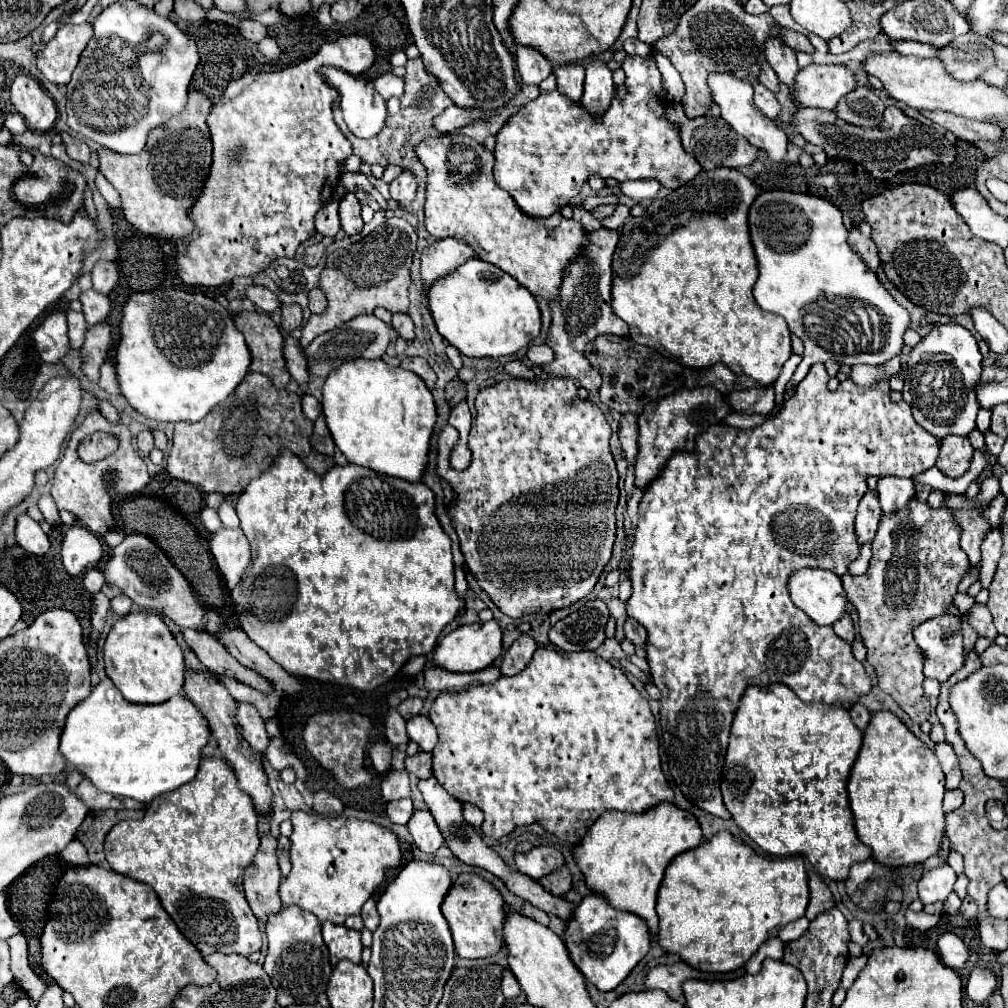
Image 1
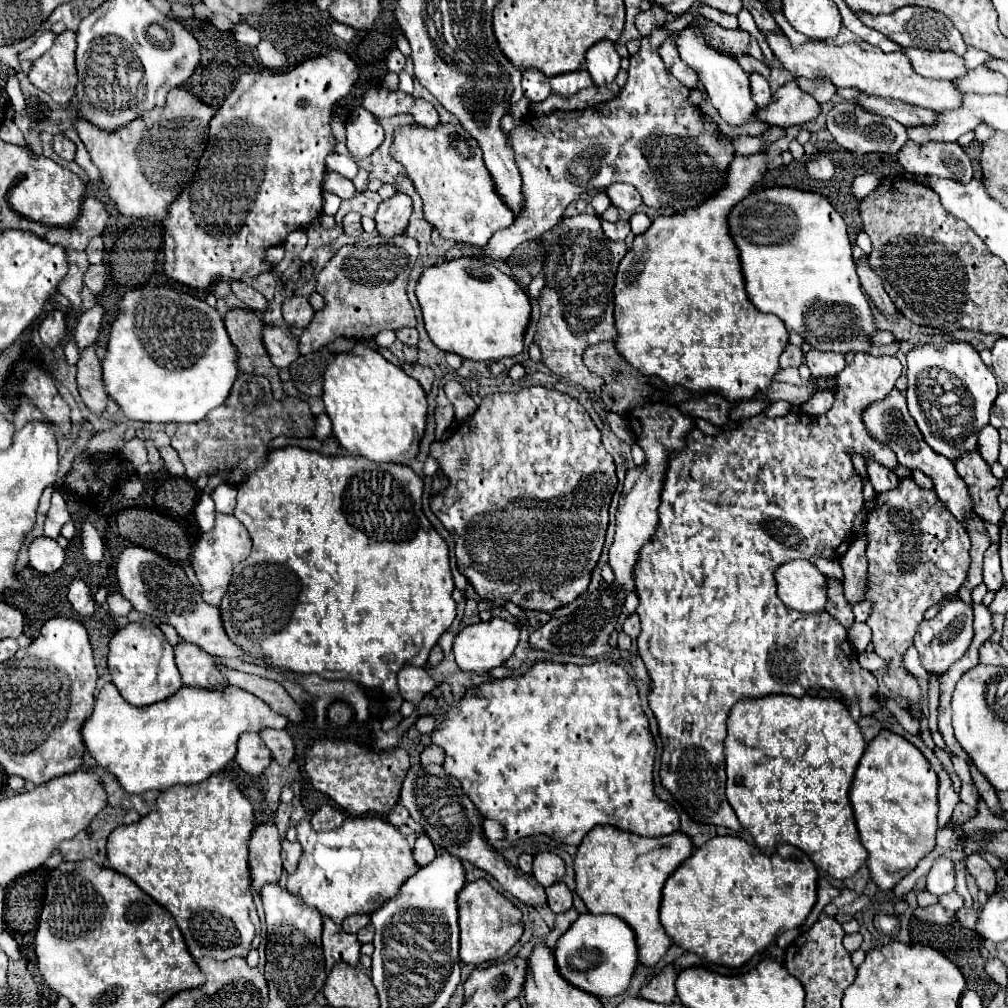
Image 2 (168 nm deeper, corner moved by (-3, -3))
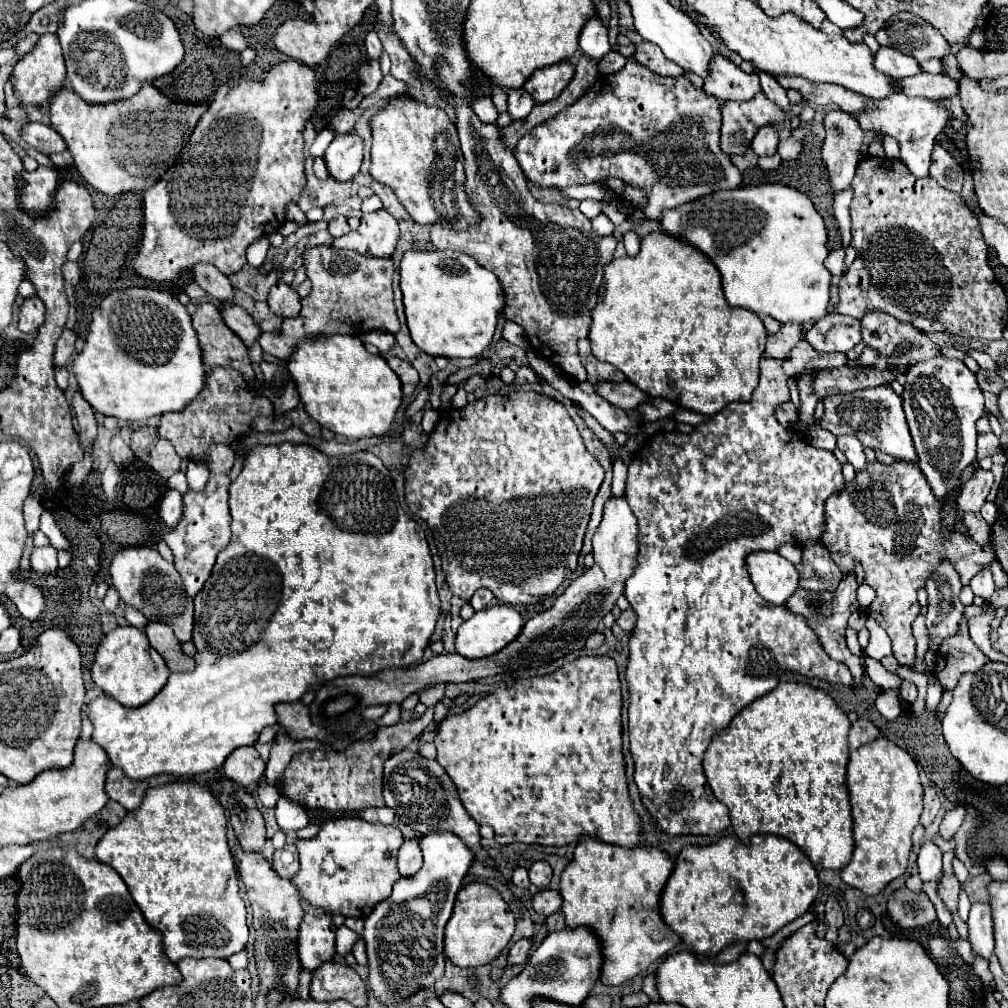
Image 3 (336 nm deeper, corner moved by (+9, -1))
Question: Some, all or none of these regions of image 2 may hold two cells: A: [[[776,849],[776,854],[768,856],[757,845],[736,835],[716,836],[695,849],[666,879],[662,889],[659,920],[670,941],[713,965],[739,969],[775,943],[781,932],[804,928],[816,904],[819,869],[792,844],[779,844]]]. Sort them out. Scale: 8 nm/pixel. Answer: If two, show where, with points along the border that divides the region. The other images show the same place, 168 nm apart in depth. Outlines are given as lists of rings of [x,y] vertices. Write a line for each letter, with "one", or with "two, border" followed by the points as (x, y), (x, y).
A: one

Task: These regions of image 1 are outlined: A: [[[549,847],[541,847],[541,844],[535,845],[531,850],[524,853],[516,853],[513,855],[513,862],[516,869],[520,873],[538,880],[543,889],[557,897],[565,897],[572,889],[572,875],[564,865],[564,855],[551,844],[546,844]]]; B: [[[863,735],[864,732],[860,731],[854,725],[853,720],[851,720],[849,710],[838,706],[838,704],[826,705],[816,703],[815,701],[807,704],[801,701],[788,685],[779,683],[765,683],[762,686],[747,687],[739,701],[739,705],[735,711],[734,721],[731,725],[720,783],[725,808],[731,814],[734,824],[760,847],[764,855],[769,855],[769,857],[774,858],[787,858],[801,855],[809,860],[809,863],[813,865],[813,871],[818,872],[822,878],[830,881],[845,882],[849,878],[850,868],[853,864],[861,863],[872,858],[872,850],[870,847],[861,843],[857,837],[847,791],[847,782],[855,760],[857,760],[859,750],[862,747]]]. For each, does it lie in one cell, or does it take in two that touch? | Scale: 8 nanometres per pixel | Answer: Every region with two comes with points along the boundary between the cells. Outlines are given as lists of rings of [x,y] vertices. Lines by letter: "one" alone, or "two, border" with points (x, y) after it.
A: two, border (563, 863), (561, 867), (537, 879)
B: one

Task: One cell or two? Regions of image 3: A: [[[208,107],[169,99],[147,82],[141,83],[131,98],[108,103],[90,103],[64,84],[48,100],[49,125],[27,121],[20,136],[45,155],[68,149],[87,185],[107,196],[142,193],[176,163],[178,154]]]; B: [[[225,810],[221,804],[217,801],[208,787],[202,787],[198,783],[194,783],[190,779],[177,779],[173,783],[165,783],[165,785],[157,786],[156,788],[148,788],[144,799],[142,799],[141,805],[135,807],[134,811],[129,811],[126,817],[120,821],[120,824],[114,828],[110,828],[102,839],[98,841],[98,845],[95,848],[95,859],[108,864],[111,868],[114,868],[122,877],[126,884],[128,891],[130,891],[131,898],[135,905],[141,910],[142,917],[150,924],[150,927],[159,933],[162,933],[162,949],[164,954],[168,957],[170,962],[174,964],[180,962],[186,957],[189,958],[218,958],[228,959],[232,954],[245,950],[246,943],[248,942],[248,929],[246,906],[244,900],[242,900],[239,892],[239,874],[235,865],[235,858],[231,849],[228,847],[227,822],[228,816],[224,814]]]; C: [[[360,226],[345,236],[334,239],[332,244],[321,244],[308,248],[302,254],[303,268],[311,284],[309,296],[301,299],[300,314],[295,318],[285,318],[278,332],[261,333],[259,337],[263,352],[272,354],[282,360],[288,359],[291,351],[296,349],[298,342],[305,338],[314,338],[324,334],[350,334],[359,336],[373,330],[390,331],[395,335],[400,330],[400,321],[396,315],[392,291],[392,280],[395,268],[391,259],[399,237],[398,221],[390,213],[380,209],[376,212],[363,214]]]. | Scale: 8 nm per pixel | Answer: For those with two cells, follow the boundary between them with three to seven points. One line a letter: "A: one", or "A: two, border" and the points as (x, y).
A: two, border (48, 125), (62, 138), (67, 148)
B: one
C: two, border (331, 244), (336, 247), (351, 248), (364, 256), (390, 258)

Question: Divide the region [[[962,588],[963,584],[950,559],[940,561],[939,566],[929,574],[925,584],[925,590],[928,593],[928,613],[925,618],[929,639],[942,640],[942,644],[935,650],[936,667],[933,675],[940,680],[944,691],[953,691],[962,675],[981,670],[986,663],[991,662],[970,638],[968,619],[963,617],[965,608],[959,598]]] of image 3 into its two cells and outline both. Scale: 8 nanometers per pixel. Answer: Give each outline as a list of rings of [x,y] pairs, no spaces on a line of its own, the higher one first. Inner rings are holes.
[[[943,559],[926,579],[928,613],[925,615],[929,639],[942,641],[955,635],[963,617],[964,606],[960,602],[963,584],[950,559]]]
[[[961,618],[958,631],[944,639],[935,650],[935,675],[940,680],[944,691],[953,691],[962,675],[976,672],[988,662],[988,656],[974,644],[969,635],[968,619]]]

